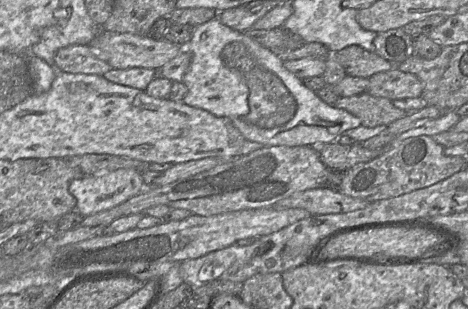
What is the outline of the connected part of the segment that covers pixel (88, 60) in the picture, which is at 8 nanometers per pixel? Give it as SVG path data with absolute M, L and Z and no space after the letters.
M76 44L60 48L54 56L53 66L58 72L93 75L104 75L113 69L98 58L88 45Z

